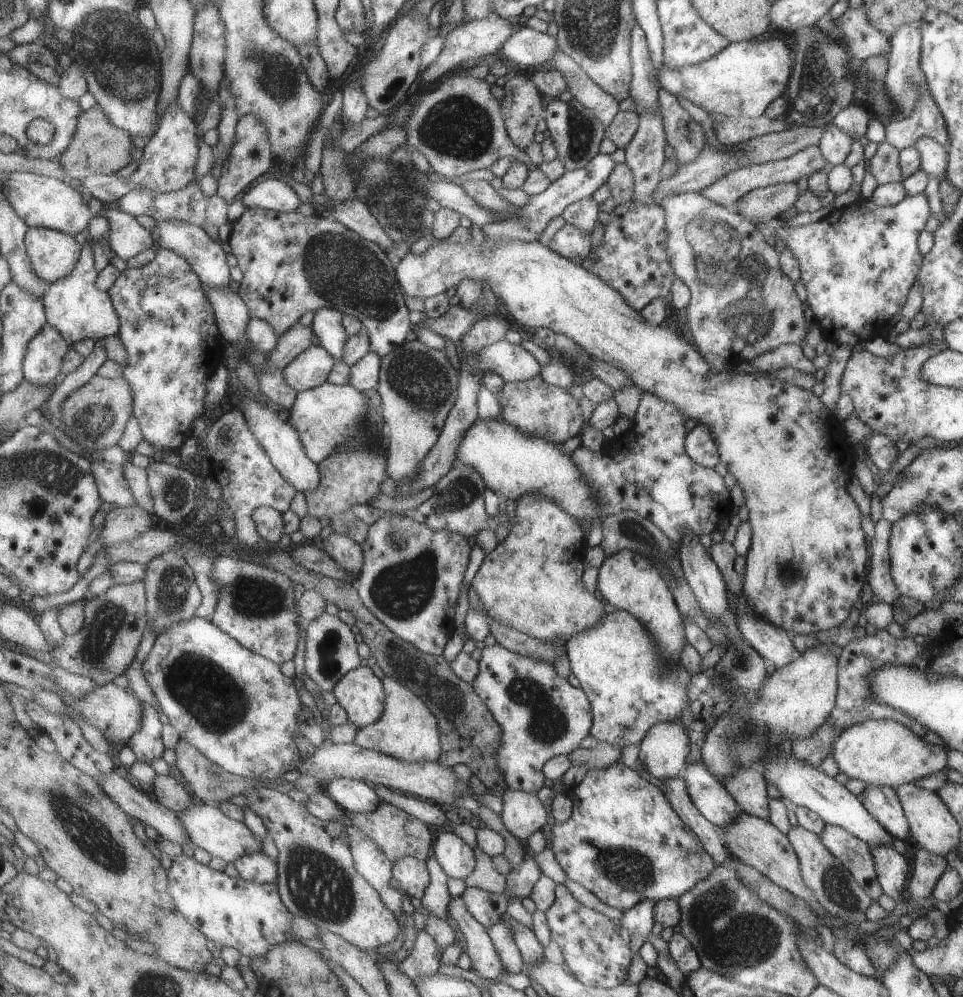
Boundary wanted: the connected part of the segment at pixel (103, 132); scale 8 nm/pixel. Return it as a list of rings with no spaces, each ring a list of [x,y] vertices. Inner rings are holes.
[[[98,103],[82,112],[73,143],[64,154],[60,155],[61,164],[67,170],[69,181],[79,184],[87,176],[114,174],[125,168],[133,160],[133,150],[135,150],[131,137],[129,132],[118,128],[109,120],[107,112]]]

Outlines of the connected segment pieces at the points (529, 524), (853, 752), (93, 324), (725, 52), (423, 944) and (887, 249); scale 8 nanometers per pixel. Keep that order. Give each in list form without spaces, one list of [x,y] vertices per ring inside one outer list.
[[[525,494],[517,498],[516,502],[515,519],[508,524],[507,537],[486,555],[472,580],[471,587],[493,620],[536,640],[563,644],[571,636],[591,630],[605,616],[604,602],[595,592],[588,592],[581,582],[584,572],[581,559],[587,548],[583,531],[577,520],[565,514],[565,510],[557,506],[555,500],[537,494]]]
[[[868,719],[847,726],[831,746],[833,760],[849,779],[865,784],[889,786],[895,790],[901,784],[947,769],[947,748],[935,746],[915,736],[909,728],[891,719]]]
[[[88,239],[82,246],[80,264],[69,274],[63,276],[61,280],[50,285],[45,298],[45,310],[48,313],[48,323],[57,328],[65,341],[74,346],[84,339],[101,341],[107,336],[118,336],[121,332],[121,322],[114,308],[110,292],[97,288],[99,271],[95,264],[95,252],[93,252],[92,242]]]
[[[769,38],[761,42],[747,40],[727,44],[715,56],[681,68],[667,68],[661,62],[654,74],[657,74],[658,88],[663,88],[675,98],[681,97],[709,115],[756,118],[763,115],[771,100],[785,92],[791,70],[792,64],[785,44],[781,40]]]
[[[421,931],[417,936],[413,952],[406,960],[400,962],[399,968],[413,981],[419,980],[421,976],[433,976],[439,973],[439,966],[442,963],[441,953],[435,938]]]
[[[921,193],[905,196],[901,202],[885,207],[876,206],[870,199],[859,198],[817,222],[788,229],[773,218],[767,222],[749,222],[755,224],[765,238],[772,236],[777,240],[780,237],[783,245],[797,258],[800,280],[807,295],[805,302],[813,312],[813,322],[819,327],[822,338],[852,347],[869,341],[885,331],[889,321],[898,319],[909,288],[915,283],[917,270],[920,270],[922,255],[918,250],[917,236],[929,216],[926,197]]]

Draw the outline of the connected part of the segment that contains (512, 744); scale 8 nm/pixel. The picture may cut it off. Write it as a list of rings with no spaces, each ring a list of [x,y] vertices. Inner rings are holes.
[[[499,644],[487,646],[482,650],[479,677],[472,686],[501,726],[503,734],[497,750],[497,770],[503,774],[508,790],[538,792],[543,787],[543,764],[554,756],[576,750],[589,734],[592,724],[589,700],[581,688],[573,688],[566,679],[560,678],[552,664],[518,656]]]

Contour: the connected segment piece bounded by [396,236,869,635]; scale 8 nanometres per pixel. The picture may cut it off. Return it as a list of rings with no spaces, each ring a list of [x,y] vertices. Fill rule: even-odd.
[[[489,236],[480,244],[473,238],[462,243],[443,240],[422,254],[407,254],[397,262],[396,270],[405,295],[423,300],[438,297],[449,288],[458,287],[463,280],[484,283],[514,324],[549,328],[553,333],[567,336],[593,359],[621,370],[642,392],[671,402],[685,418],[705,426],[713,436],[720,462],[727,465],[727,471],[745,496],[752,532],[741,595],[753,614],[790,635],[827,631],[847,618],[866,582],[867,540],[861,530],[857,504],[847,492],[847,482],[853,476],[852,445],[841,422],[813,392],[779,382],[760,371],[737,372],[735,364],[726,372],[711,369],[685,336],[679,338],[678,330],[645,322],[639,311],[629,308],[603,280],[538,241],[497,240],[493,244]]]

